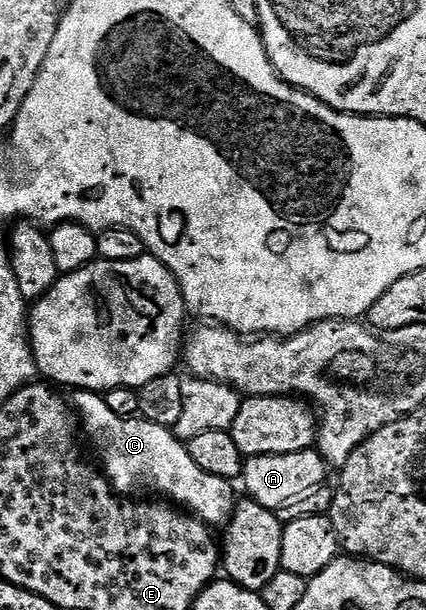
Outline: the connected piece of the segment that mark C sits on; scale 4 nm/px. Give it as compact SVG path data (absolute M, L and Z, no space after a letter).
M78 391L72 399L81 426L90 434L98 446L102 458L101 470L114 490L119 493L142 493L138 491L159 491L159 496L173 501L179 508L193 513L203 523L218 529L229 524L234 516L235 484L229 479L212 477L204 473L188 453L186 443L168 427L150 423L144 418L121 419L108 409L105 398L92 391Z

